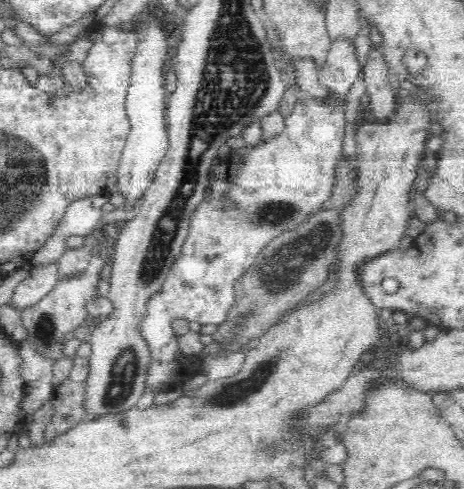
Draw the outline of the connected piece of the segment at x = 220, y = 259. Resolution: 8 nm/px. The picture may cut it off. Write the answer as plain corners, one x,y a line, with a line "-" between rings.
347,43
331,44
326,60
322,62
318,70
317,81
326,89
325,95
317,97
301,93
292,113
286,117
286,128
281,134
262,146
256,146
258,150
254,148
254,152
246,158
245,167
240,172
242,176
238,176
236,180
238,184
232,194
236,200
240,200
236,203
241,210
221,212
202,204
194,212
196,216
190,222
190,230
183,244
182,254
170,267
162,291
149,302
149,311
142,324
142,333
152,347
153,356
146,385
152,385
156,392
160,392
162,388
169,385
180,385
178,380
170,379
172,376
169,376
170,366
185,364
183,356
176,350
176,336
171,328
173,322
180,318
196,321
201,325
222,322
233,303
233,282
242,276
253,263
256,253
276,235
281,235
280,232
300,224
310,214
314,214
317,206
330,196
334,184
334,163
338,153
342,151
344,132
346,132
346,116
344,115
346,114
346,98
348,98
352,84
356,82
359,70
354,46
349,46

